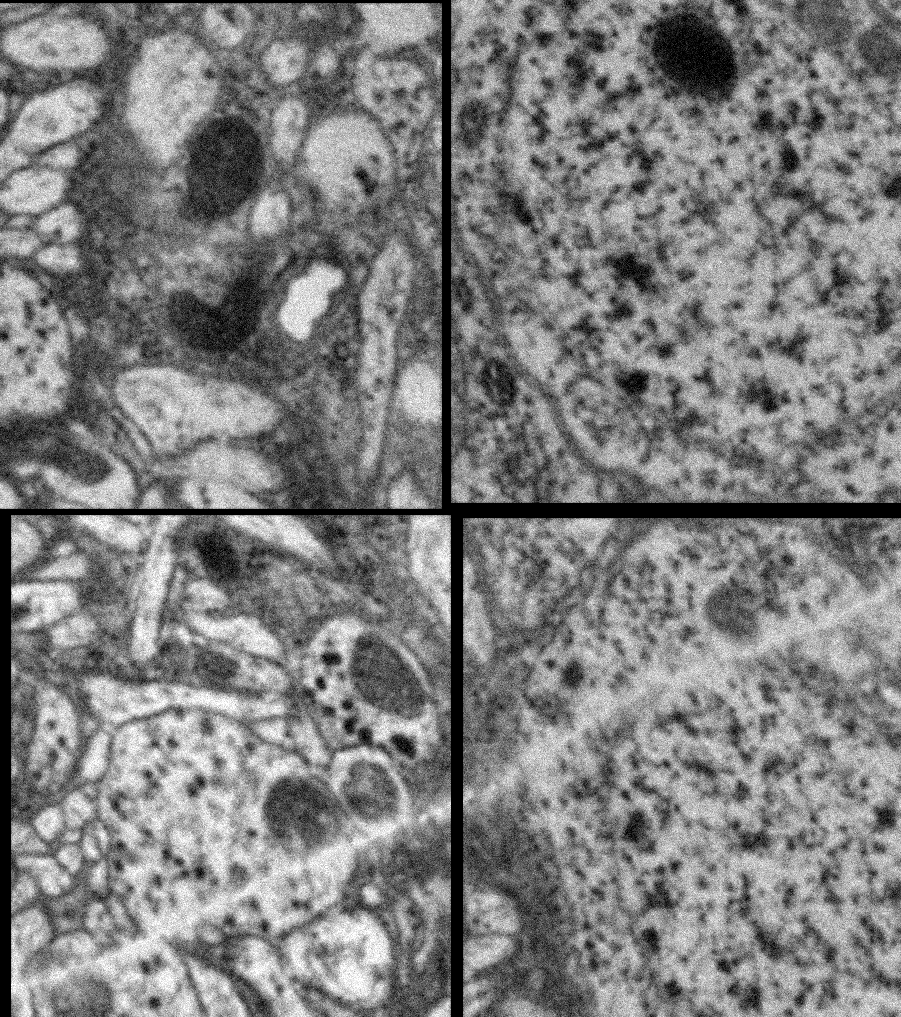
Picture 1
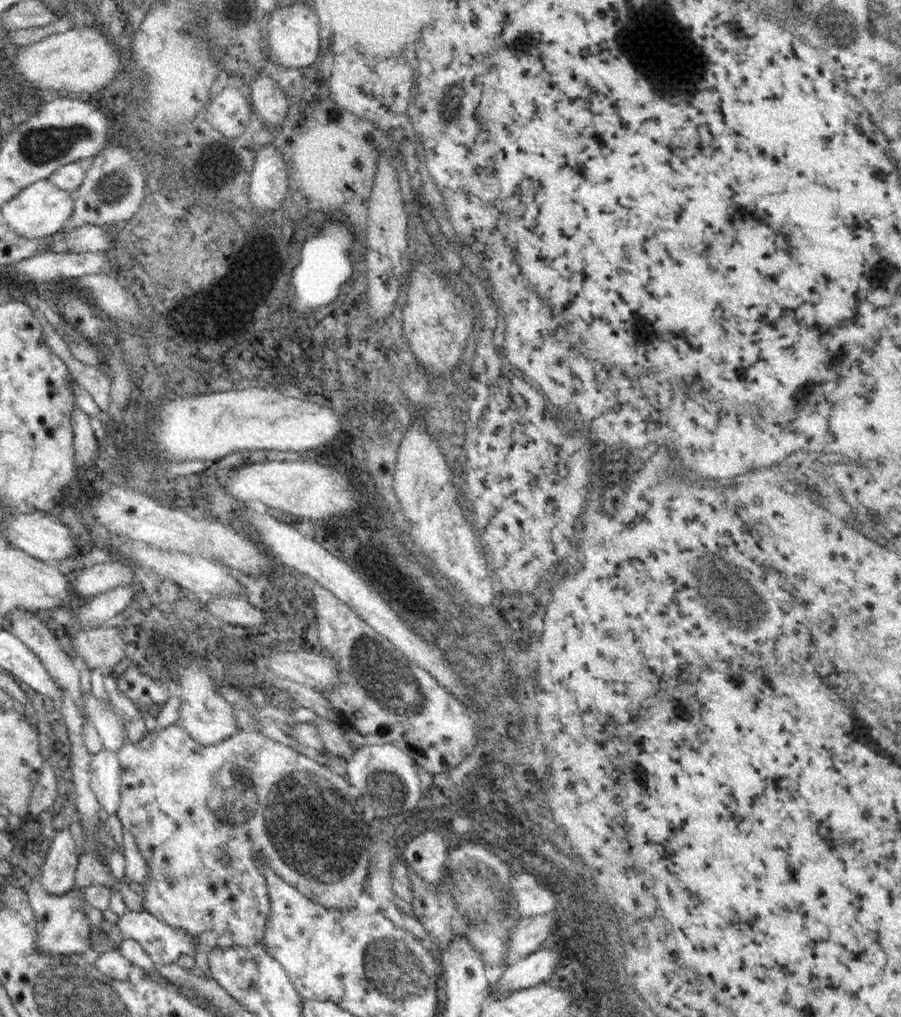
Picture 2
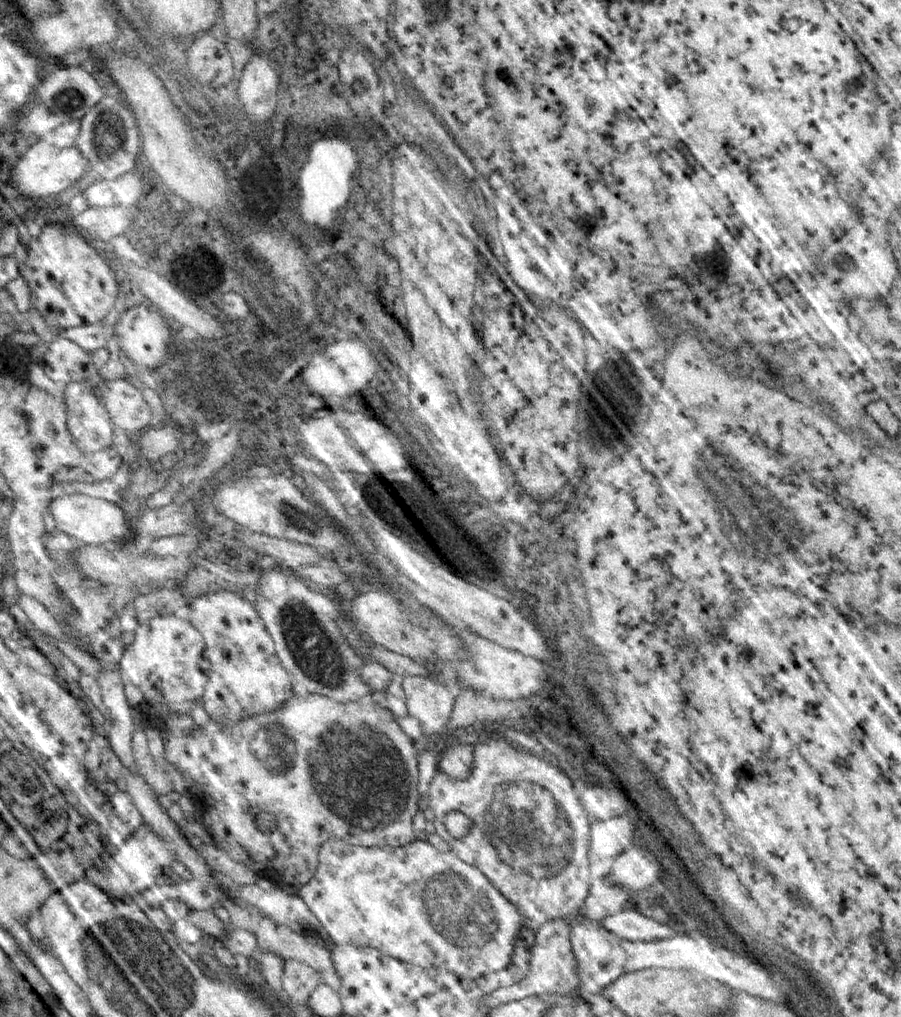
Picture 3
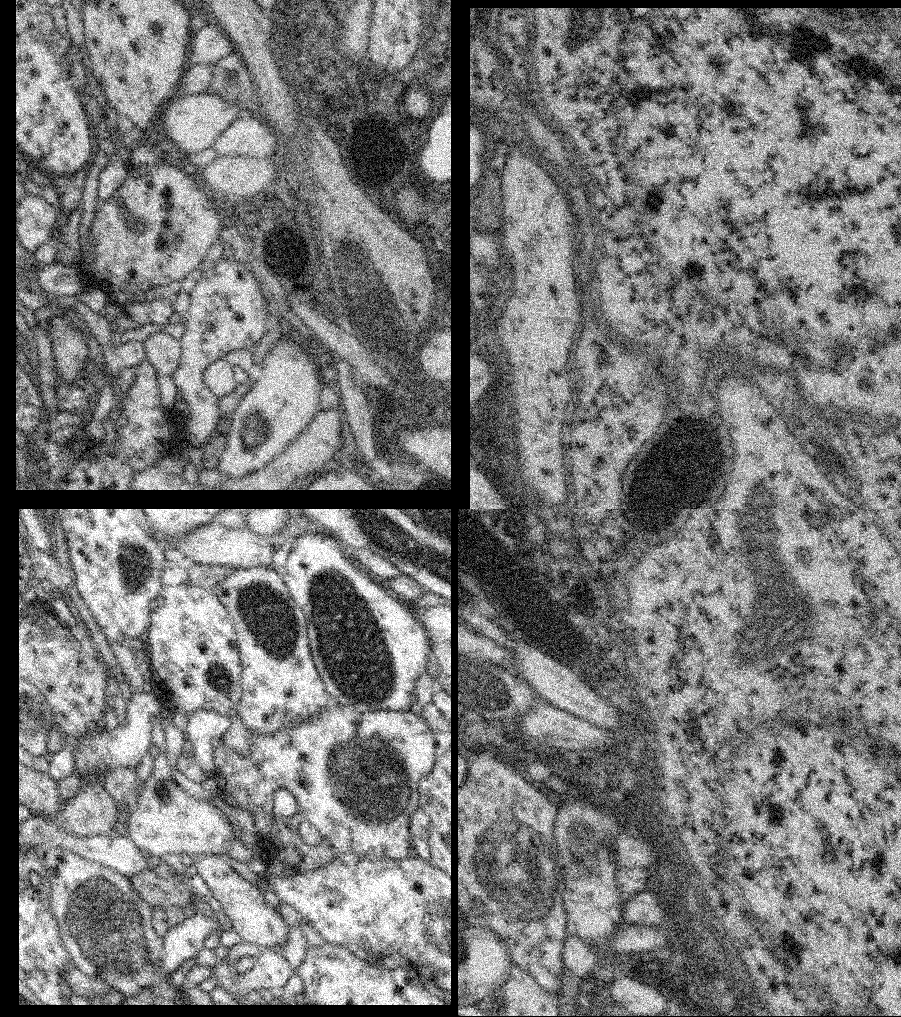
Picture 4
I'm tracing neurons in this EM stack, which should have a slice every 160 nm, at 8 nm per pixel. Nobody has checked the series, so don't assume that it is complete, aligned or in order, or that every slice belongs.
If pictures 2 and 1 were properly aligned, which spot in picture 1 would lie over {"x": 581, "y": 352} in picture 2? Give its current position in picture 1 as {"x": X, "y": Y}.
{"x": 596, "y": 352}

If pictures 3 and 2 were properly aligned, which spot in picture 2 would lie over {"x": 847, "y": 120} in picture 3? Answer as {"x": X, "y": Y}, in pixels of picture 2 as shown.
{"x": 866, "y": 218}

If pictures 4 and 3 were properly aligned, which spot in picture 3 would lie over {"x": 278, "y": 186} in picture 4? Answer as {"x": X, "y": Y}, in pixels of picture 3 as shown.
{"x": 184, "y": 208}

